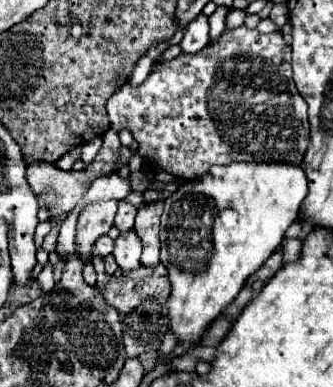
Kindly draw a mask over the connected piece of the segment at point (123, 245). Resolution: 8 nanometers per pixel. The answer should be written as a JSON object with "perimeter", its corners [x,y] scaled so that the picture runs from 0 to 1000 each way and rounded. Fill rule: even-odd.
{"perimeter":[[[408,594],[366,599],[342,625],[342,667],[366,698],[402,698],[420,687],[420,651],[426,630],[408,610]]]}

